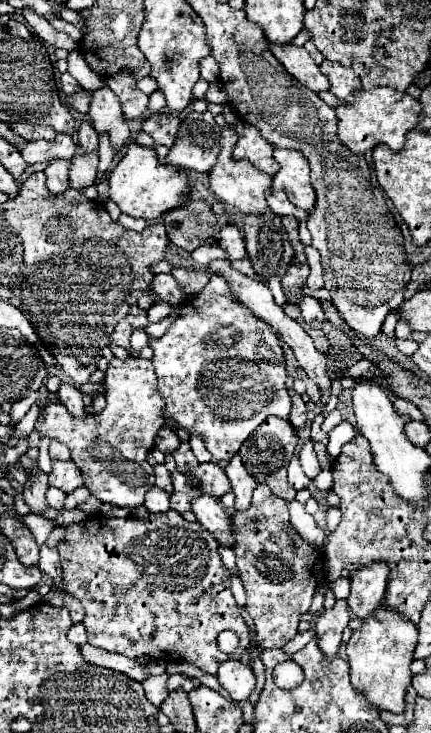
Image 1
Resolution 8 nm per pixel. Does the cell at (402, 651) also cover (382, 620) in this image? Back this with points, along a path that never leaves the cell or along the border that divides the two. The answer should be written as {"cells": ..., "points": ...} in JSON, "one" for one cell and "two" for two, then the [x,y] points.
{"cells":"one","points":[[399,634]]}

